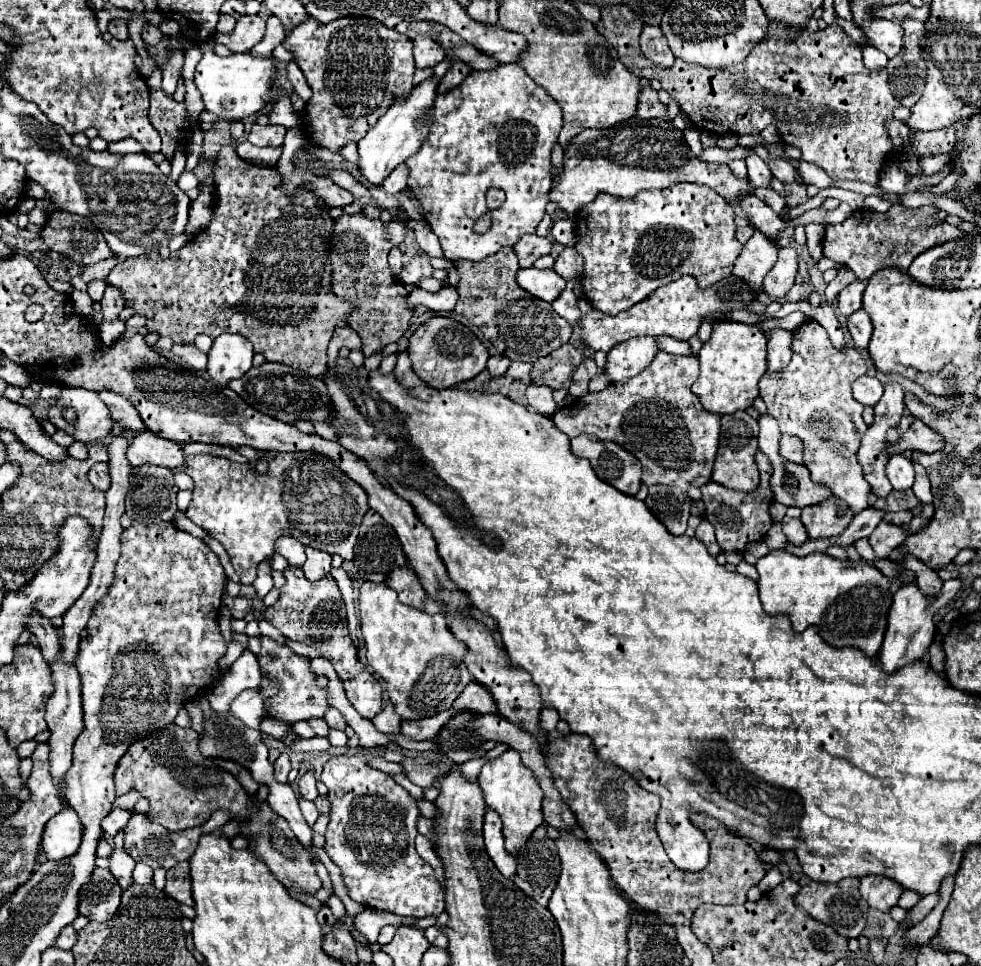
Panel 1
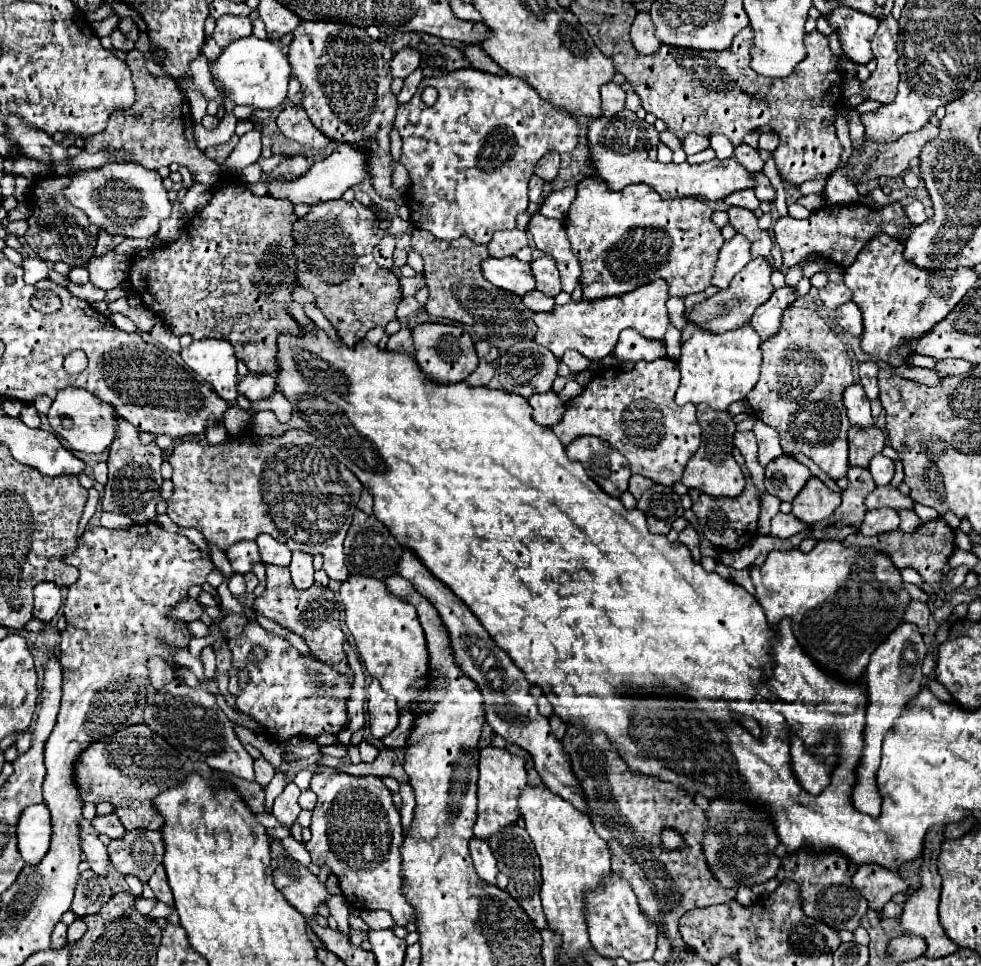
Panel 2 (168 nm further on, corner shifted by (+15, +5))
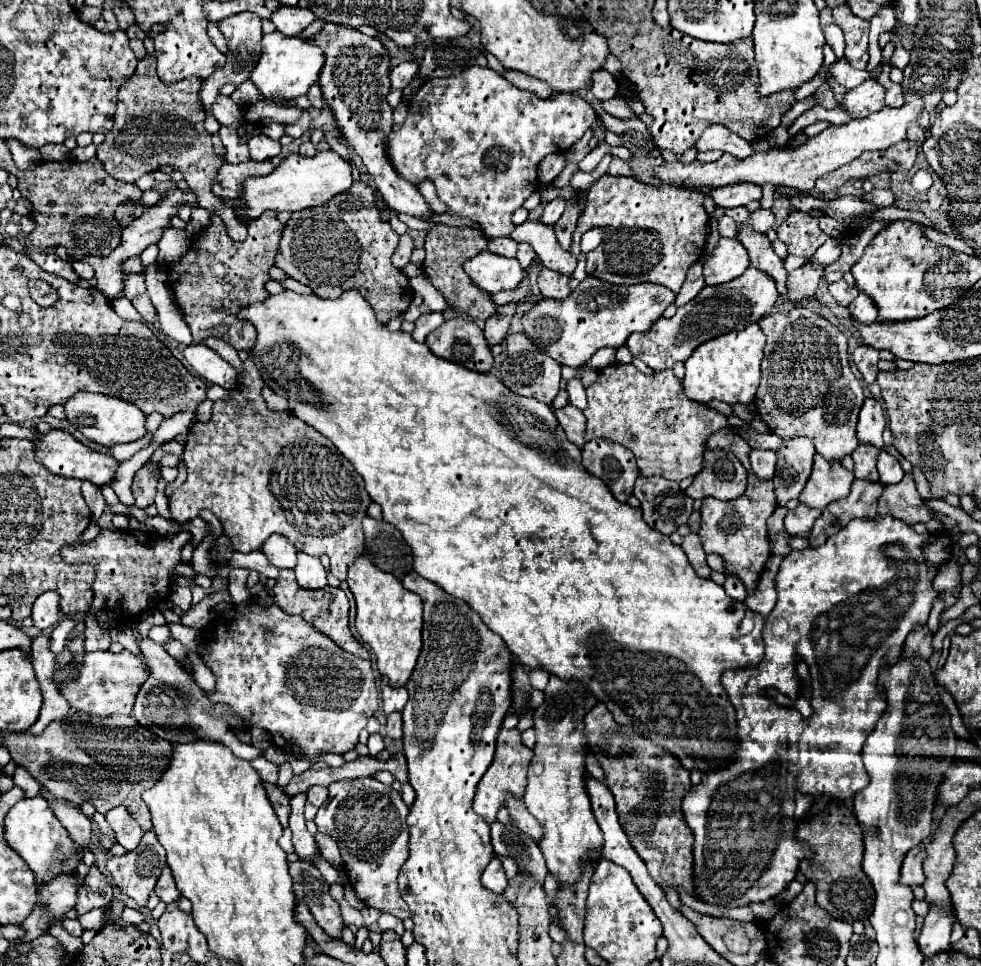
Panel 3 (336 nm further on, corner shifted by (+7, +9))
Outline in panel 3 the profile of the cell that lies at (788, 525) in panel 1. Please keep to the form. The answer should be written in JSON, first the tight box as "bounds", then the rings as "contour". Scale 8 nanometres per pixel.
{"bounds":[785,504,821,536],"contour":[[[799,504],[795,510],[789,510],[789,514],[785,516],[785,530],[791,536],[807,534],[807,532],[811,532],[813,522],[817,520],[817,516],[821,516],[821,510],[809,508],[805,504]]]}

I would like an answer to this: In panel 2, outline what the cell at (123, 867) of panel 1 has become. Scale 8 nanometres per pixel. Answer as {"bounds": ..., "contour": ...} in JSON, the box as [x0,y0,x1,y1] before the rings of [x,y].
{"bounds":[81,832,109,876],"contour":[[[81,832],[81,842],[83,842],[83,852],[87,856],[91,870],[105,876],[107,870],[109,870],[107,846],[95,834],[83,834],[83,832]]]}

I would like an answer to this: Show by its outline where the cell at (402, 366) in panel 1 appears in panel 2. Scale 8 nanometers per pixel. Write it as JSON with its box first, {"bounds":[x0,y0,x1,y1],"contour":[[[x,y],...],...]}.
{"bounds":[387,328,413,356],"contour":[[[401,328],[397,334],[393,334],[387,342],[389,352],[403,352],[407,356],[413,356],[413,340],[411,340],[411,328]]]}

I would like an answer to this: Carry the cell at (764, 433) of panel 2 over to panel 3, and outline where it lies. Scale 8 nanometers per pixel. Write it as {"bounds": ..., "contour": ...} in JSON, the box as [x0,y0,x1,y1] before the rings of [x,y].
{"bounds":[751,450,775,480],"contour":[[[751,450],[751,470],[759,480],[771,480],[775,472],[775,450]]]}

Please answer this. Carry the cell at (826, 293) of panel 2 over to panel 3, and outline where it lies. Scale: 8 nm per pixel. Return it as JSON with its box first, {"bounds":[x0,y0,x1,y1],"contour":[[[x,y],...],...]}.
{"bounds":[829,280,859,306],"contour":[[[839,280],[839,282],[829,284],[829,292],[833,294],[833,298],[835,298],[841,306],[849,306],[851,300],[857,298],[857,294],[859,294],[859,290],[853,288],[853,286],[849,286],[845,280]]]}

